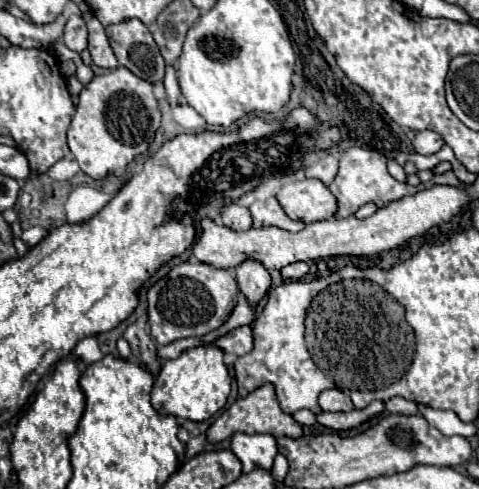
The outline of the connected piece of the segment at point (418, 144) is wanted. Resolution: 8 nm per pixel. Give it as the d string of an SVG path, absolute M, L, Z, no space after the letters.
M418 131L414 141L412 141L416 153L420 155L432 155L432 153L438 153L442 147L444 147L444 141L438 133L434 131Z

